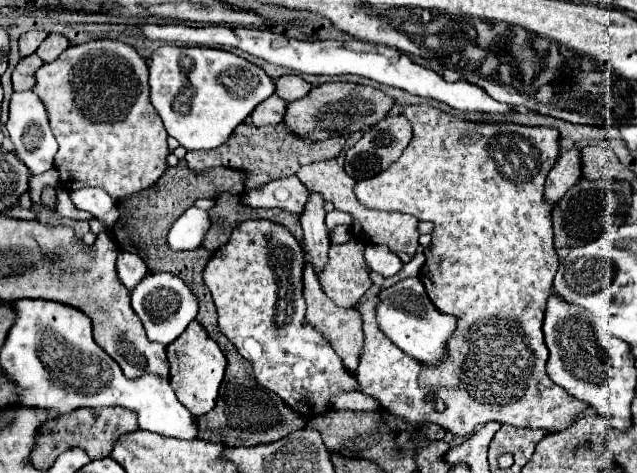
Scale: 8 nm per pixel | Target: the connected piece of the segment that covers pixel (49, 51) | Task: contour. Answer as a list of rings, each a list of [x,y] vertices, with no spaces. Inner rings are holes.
[[[49,34],[41,46],[37,48],[37,56],[43,60],[43,62],[53,62],[65,48],[69,46],[67,38],[63,38],[61,34]]]

